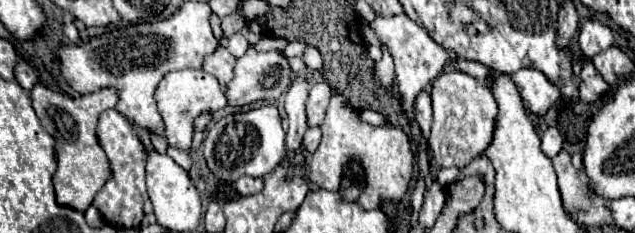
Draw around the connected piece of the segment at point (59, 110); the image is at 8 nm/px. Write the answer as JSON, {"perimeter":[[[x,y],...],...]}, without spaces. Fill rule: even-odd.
{"perimeter":[[[37,83],[31,91],[31,99],[43,129],[55,139],[57,171],[53,175],[53,185],[55,185],[57,203],[77,211],[87,211],[95,193],[105,185],[109,177],[109,161],[97,139],[97,123],[99,123],[99,115],[105,109],[115,107],[117,91],[101,89],[91,95],[69,97],[65,93],[45,87],[43,83]]]}

